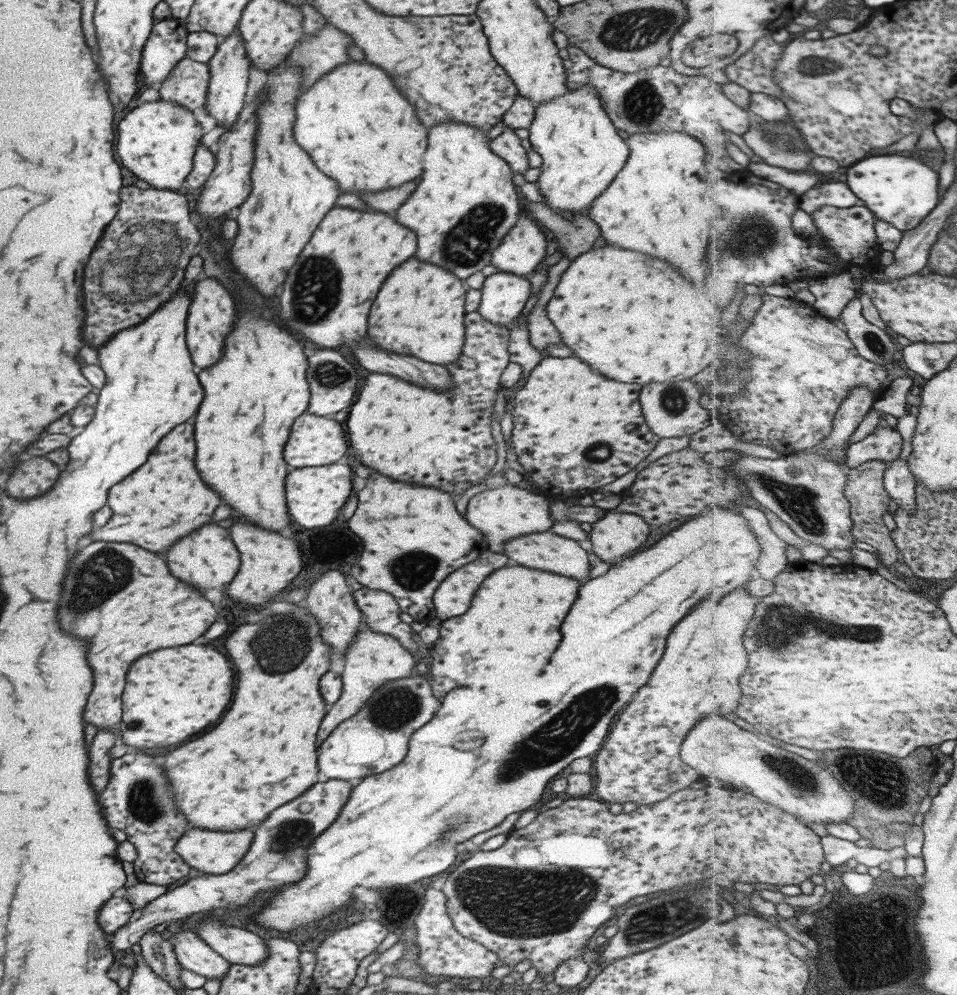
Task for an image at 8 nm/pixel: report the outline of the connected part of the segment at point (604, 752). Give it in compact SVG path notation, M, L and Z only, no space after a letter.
M745 588L733 590L723 600L703 598L693 606L677 626L671 628L669 640L665 642L665 652L657 662L655 670L649 674L647 683L637 689L630 702L615 716L613 728L600 744L593 758L595 794L605 802L623 804L633 802L637 806L653 804L667 798L672 792L703 783L697 771L685 766L679 758L683 736L690 732L707 716L729 716L737 710L741 700L739 678L747 670L749 658L743 646L743 634L755 614L759 598L749 594Z

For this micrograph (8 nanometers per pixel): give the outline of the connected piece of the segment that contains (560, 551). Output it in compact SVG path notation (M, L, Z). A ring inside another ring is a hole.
M549 531L523 534L519 538L513 538L511 542L505 542L505 556L517 562L519 566L547 570L577 581L585 580L587 574L592 571L587 554L576 540Z

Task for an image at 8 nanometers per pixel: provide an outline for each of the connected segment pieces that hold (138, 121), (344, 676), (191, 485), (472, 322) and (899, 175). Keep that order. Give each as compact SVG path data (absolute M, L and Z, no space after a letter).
M159 98L136 105L119 121L115 154L129 172L149 186L175 191L191 170L195 146L201 137L201 127L189 109Z
M362 624L355 634L353 644L343 654L344 666L340 674L342 692L339 699L331 706L327 707L325 716L321 720L321 728L317 732L317 744L325 740L341 722L351 719L369 698L372 698L374 690L391 683L397 678L407 678L414 674L415 660L408 650L405 650L395 638L387 634L377 634L371 632L366 625Z
M191 420L179 424L177 428L173 428L173 432L169 430L169 434L165 434L157 446L147 455L143 466L129 473L125 479L109 488L106 505L111 508L111 518L103 528L85 536L89 542L97 542L97 540L129 542L129 544L135 544L135 546L141 546L149 552L159 554L159 552L167 552L169 546L175 544L179 538L191 534L193 530L197 530L199 526L209 522L213 510L219 506L221 500L217 500L215 492L209 490L199 480L199 476L193 468L193 432L191 430L193 430Z
M477 310L473 312L464 313L463 319L464 326L464 344L461 346L461 354L457 356L457 362L445 366L453 378L453 392L451 396L449 394L437 394L437 392L429 392L429 390L423 390L423 388L417 388L417 386L411 386L411 384L405 384L401 380L393 380L393 376L385 376L385 374L369 374L363 388L359 390L357 394L357 400L355 404L350 406L349 416L345 418L345 428L347 428L347 440L349 440L349 446L359 454L359 460L363 466L375 470L375 472L381 472L383 476L387 476L389 480L393 482L407 482L407 484L415 484L415 486L423 486L423 488L437 488L441 492L449 492L449 494L461 494L464 490L467 490L473 484L477 484L486 473L495 466L495 441L491 437L491 427L489 426L489 416L495 403L496 392L501 390L501 384L499 379L503 369L510 363L507 352L507 345L509 339L508 326L499 326L499 324L491 324L487 320L483 320L479 316Z
M873 156L844 169L849 188L863 200L875 217L893 224L903 233L919 226L939 203L939 174L923 160L908 156Z

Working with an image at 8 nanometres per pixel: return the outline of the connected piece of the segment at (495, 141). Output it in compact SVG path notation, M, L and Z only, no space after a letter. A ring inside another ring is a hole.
M504 127L501 134L490 140L489 148L493 154L497 154L499 158L505 160L512 173L519 172L523 176L523 173L529 168L529 160L527 160L525 149L519 145L519 142L515 131Z

